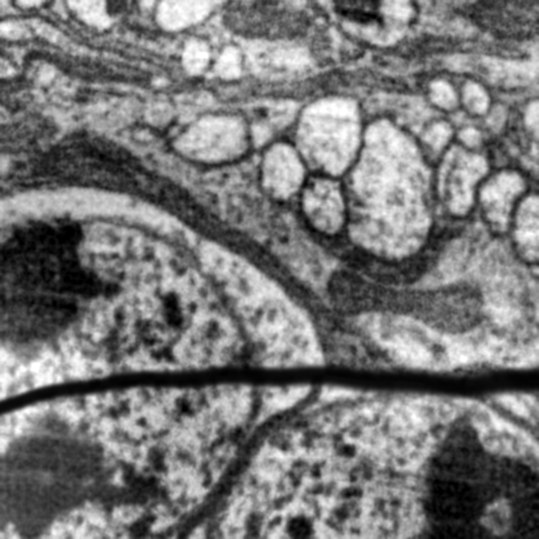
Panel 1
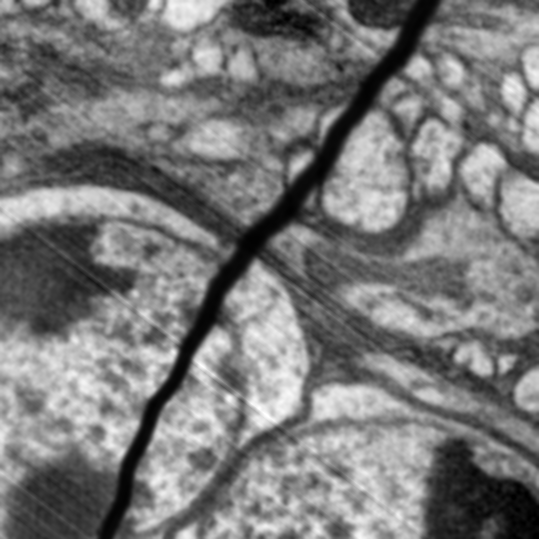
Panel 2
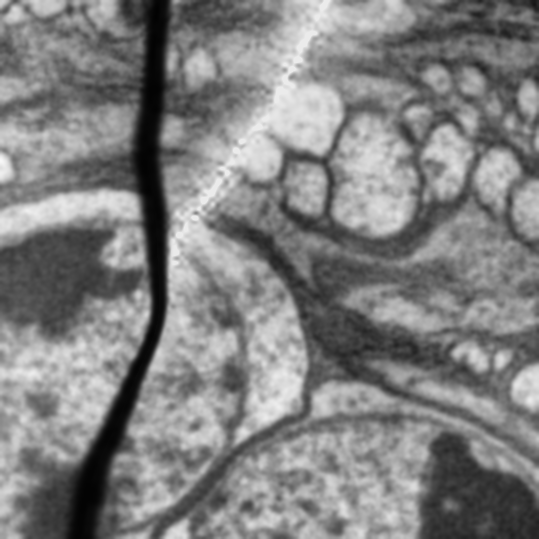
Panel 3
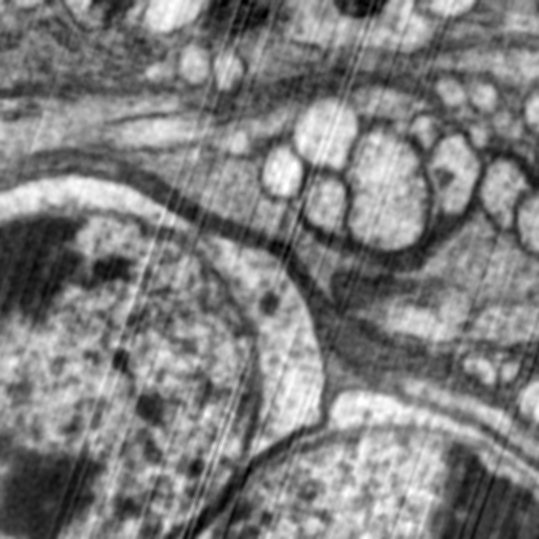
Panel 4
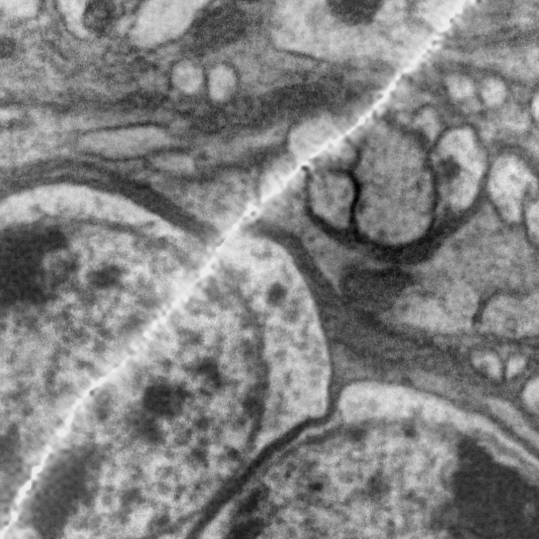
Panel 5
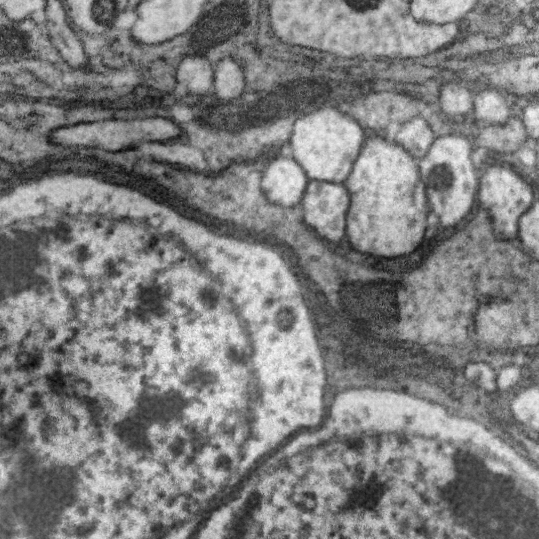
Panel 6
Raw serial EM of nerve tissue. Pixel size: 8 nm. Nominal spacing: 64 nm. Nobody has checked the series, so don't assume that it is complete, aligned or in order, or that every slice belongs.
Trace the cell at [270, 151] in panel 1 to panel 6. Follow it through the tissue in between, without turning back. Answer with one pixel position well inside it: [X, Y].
[284, 182]

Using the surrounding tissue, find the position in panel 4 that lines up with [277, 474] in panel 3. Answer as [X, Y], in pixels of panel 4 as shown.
[295, 485]

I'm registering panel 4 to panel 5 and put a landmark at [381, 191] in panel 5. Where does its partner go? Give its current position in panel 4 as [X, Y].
[374, 199]

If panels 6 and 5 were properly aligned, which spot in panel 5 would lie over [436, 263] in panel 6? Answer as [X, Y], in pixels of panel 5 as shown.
[443, 255]

